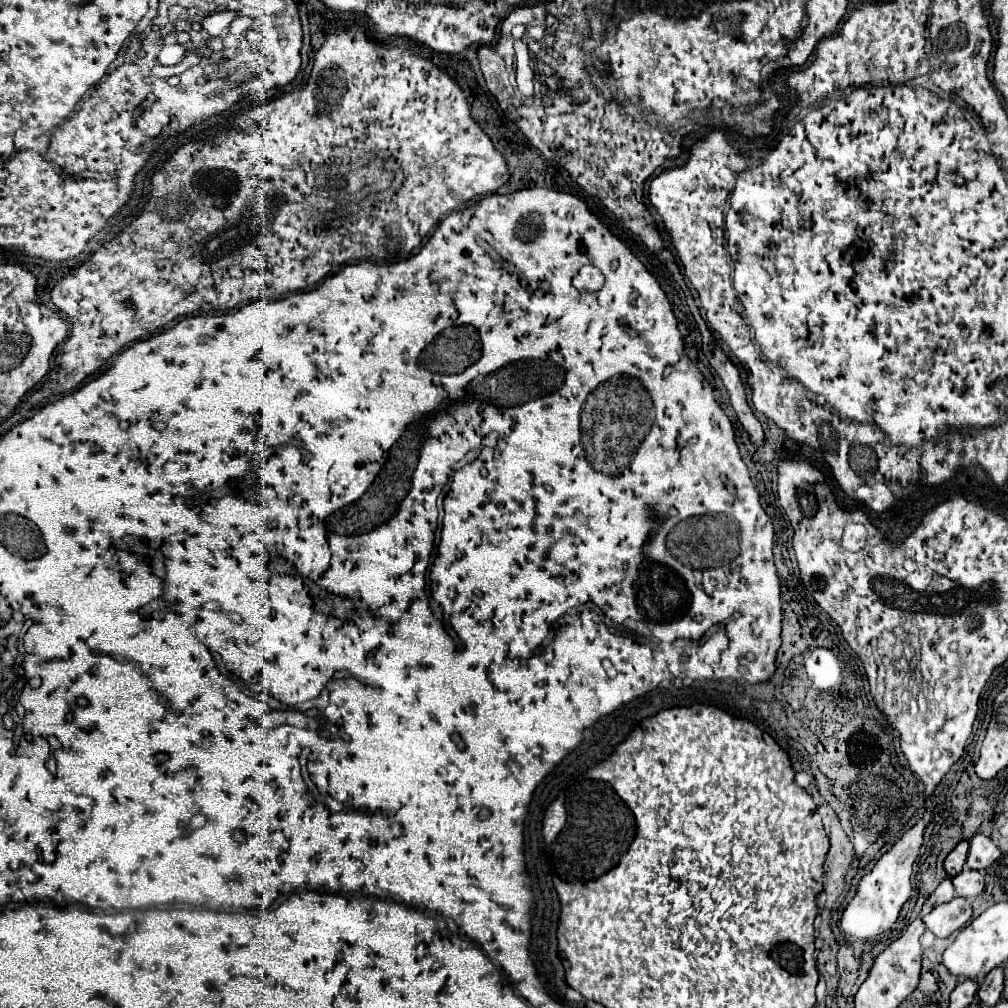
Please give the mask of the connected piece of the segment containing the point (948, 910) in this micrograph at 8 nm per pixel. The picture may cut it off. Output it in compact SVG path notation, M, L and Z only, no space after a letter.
M952 898L946 904L938 904L928 916L924 916L924 926L938 938L948 938L952 932L964 928L972 916L972 906L966 898Z

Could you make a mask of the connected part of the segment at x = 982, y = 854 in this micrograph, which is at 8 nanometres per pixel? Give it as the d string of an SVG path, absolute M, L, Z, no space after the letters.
M976 834L970 842L970 852L968 852L966 866L972 868L972 870L984 870L994 860L998 860L998 856L1000 856L1000 848L988 836Z

